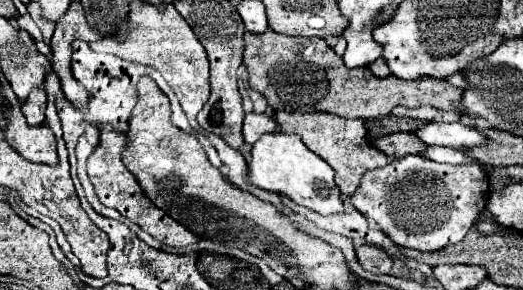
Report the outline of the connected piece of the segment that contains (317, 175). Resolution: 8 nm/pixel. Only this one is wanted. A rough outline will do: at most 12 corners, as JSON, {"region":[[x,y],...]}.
{"region":[[265,133],[247,181],[321,215],[343,211],[333,169],[299,135]]}

